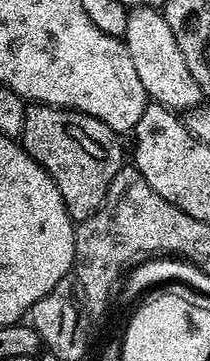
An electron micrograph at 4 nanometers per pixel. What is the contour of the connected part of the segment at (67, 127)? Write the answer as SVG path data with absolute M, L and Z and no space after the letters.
M35 103L25 108L25 134L23 146L25 152L44 167L55 181L59 193L69 211L70 219L80 221L91 217L107 199L107 189L123 166L121 160L121 139L118 132L113 131L103 121L91 117L82 111L72 111L70 107L52 107L46 103Z

